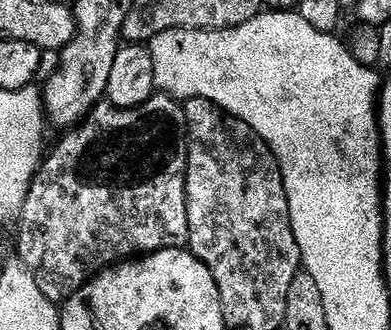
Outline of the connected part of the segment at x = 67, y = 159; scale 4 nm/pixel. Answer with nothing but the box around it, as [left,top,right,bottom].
[17,92,189,304]

